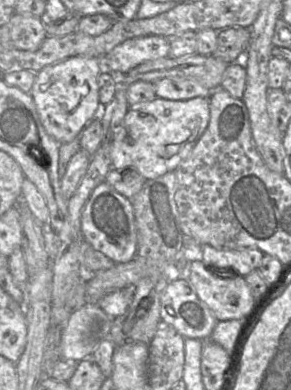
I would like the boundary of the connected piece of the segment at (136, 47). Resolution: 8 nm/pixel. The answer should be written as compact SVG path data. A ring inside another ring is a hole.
M144 36L127 39L100 58L103 68L114 75L127 74L144 62L169 56L169 39Z

